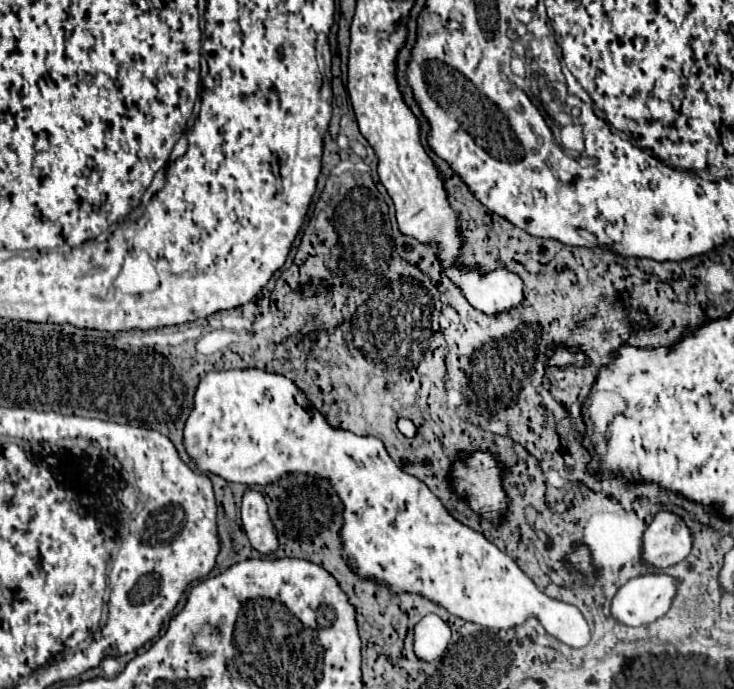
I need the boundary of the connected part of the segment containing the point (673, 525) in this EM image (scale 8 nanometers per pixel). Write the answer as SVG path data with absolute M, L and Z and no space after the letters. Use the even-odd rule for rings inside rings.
M659 511L643 535L643 561L659 569L683 561L691 549L691 529L671 511Z

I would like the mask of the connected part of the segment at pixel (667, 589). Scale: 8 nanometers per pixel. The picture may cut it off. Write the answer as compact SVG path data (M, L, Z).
M651 573L651 575L641 575L635 579L629 579L613 597L611 613L623 625L631 625L631 627L649 625L671 609L671 603L677 597L677 589L679 589L679 581L665 573Z

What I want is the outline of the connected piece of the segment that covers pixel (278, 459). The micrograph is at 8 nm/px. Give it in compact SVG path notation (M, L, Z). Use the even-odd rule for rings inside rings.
M263 369L209 371L195 389L193 407L183 427L183 445L199 471L213 473L227 483L265 487L281 481L283 475L289 473L327 479L345 505L339 533L341 557L361 579L385 585L395 595L419 595L459 619L489 629L513 629L523 625L529 617L535 617L543 629L561 643L575 649L589 643L589 625L577 607L541 593L509 555L499 551L481 533L457 521L423 481L403 473L387 455L381 439L357 437L351 431L331 427L327 417L317 411L307 395L285 375Z

